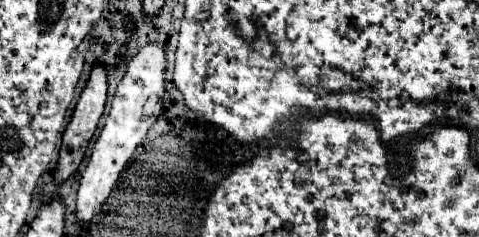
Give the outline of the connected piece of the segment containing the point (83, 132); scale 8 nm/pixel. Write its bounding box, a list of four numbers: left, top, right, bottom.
[55,64,107,182]

